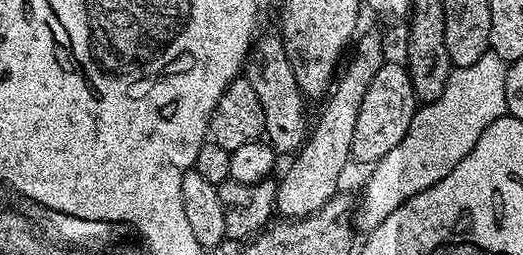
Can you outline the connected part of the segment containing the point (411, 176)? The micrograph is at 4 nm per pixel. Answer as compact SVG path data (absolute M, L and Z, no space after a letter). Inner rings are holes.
M493 52L483 54L473 64L456 66L439 99L422 104L411 119L411 127L396 147L368 170L361 201L355 205L355 225L368 231L379 227L391 211L427 187L439 183L479 143L479 135L499 118L506 116L505 75L507 63Z

